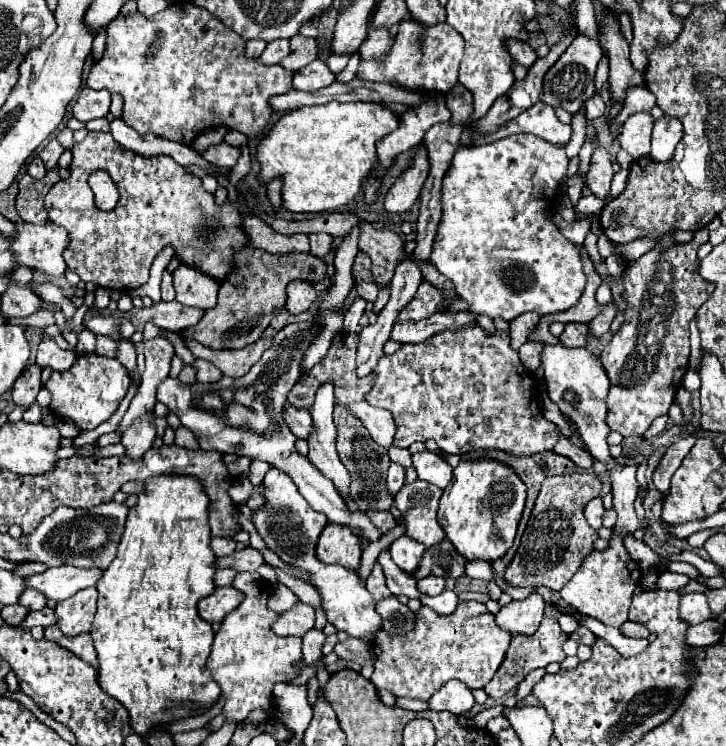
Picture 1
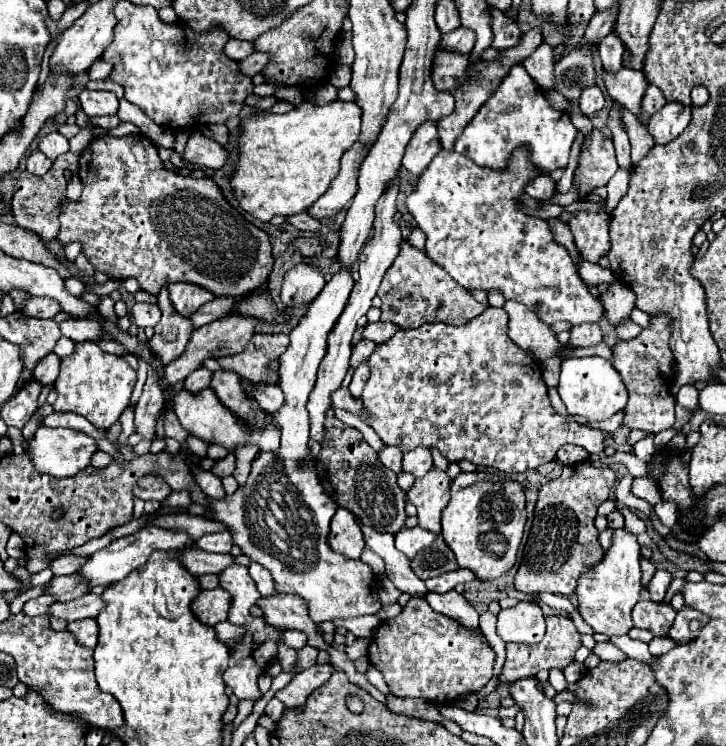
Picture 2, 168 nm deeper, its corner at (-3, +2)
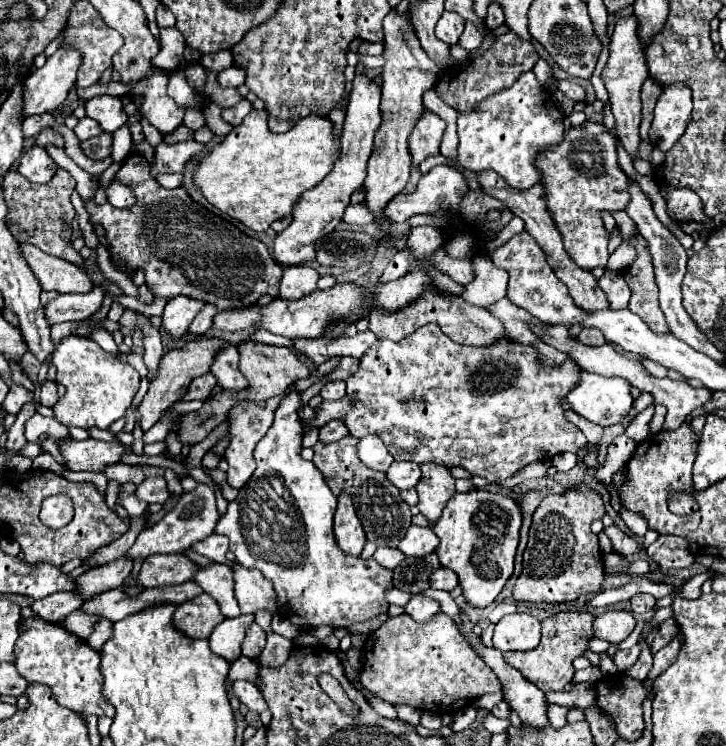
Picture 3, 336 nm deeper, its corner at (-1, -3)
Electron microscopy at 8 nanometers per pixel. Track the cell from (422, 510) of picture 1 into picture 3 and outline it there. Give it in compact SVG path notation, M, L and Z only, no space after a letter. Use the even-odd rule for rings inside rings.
M421 463L421 479L415 485L419 493L419 511L431 521L437 523L443 507L455 495L455 477L449 467L437 463Z

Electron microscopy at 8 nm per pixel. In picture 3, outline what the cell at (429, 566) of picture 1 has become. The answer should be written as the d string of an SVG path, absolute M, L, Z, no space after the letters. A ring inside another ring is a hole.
M435 553L417 559L405 559L393 571L393 585L407 593L423 593L429 589L429 575L439 567L441 565Z

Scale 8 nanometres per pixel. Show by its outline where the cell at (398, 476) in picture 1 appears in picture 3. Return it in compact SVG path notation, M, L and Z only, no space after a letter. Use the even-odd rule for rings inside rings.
M367 435L359 439L357 455L369 469L375 469L375 471L387 471L389 465L393 463L391 453L375 435Z

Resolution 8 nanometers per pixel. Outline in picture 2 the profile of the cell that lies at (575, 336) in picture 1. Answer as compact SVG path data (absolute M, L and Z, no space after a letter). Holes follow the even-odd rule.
M579 324L579 326L573 326L569 332L571 332L571 338L569 338L571 346L595 346L603 338L601 328L597 324Z

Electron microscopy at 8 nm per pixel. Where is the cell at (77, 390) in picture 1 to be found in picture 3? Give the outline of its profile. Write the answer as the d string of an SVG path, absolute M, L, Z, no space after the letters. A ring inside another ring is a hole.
M69 335L61 339L53 351L51 363L57 367L57 383L67 387L67 393L53 407L55 419L63 425L109 429L113 421L125 415L139 389L139 373L131 365L123 363L117 355L103 351L95 341L85 337Z

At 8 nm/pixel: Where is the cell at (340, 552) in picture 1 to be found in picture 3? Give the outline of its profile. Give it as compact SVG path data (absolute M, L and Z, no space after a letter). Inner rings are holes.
M343 491L337 499L339 499L339 505L337 505L337 511L335 511L335 539L337 539L337 545L347 555L359 555L363 551L365 541L367 541L365 533L363 533L363 527L361 527L357 515L355 515L349 493Z

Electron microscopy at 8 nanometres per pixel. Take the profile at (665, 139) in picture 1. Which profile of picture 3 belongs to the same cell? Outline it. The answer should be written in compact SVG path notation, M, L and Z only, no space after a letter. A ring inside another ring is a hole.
M671 83L663 87L663 93L655 105L655 119L649 137L657 149L663 153L673 147L673 143L685 133L691 119L691 91L685 83Z

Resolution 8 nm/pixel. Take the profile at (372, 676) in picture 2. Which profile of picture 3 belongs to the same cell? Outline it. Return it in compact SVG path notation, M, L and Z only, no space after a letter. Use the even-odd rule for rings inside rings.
M397 705L395 709L397 709L397 713L399 713L399 719L401 719L401 721L405 721L405 723L409 723L409 725L413 725L413 727L417 727L417 725L419 725L421 713L419 713L417 709L413 709L413 707L405 707L405 705Z

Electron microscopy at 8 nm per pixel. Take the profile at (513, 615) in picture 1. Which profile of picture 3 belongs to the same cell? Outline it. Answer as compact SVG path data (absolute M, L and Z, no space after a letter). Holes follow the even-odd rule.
M527 613L505 615L493 633L493 647L499 651L529 651L539 645L541 623Z

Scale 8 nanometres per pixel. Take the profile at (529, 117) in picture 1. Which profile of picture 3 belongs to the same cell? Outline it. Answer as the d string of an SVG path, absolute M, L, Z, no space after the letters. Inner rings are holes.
M533 71L523 73L521 77L509 87L503 89L499 93L495 93L491 99L483 99L481 103L477 103L477 107L467 113L461 115L457 119L457 133L459 133L459 163L469 169L469 171L485 171L485 169L493 169L497 171L503 179L507 179L507 183L515 189L529 189L539 181L539 171L535 169L535 157L553 145L559 145L563 139L563 113L557 109L553 95L543 89L535 77Z

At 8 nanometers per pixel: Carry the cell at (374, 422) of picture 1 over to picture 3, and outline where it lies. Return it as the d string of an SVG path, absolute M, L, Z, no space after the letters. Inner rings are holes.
M327 381L327 383L323 385L323 389L319 391L319 395L321 395L325 401L343 399L343 397L345 397L345 381Z

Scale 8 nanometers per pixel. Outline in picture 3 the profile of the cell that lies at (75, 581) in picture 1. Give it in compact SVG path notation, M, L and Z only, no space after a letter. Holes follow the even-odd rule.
M197 483L193 491L187 491L179 497L177 505L155 525L149 529L143 529L135 541L135 545L129 549L127 557L137 559L137 557L149 557L153 553L181 553L189 549L195 541L205 539L207 535L213 533L215 525L219 519L217 511L217 499L215 499L215 489L205 483Z

